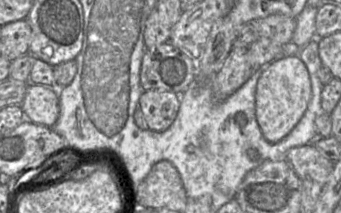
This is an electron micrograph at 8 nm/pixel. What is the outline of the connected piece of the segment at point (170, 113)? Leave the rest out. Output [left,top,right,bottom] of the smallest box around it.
[139,90,180,132]

